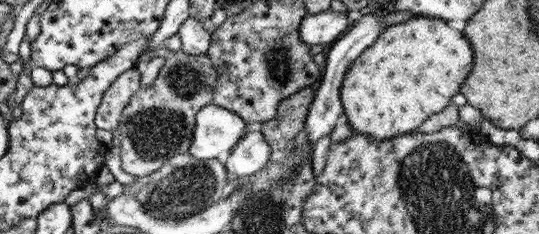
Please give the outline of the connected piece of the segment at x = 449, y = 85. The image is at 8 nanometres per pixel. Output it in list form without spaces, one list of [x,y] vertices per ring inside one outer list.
[[[416,17],[392,24],[384,30],[348,68],[340,88],[344,118],[355,133],[363,133],[376,141],[386,141],[417,129],[423,121],[440,113],[461,92],[461,85],[474,65],[470,42],[463,32],[454,30],[441,18]]]

